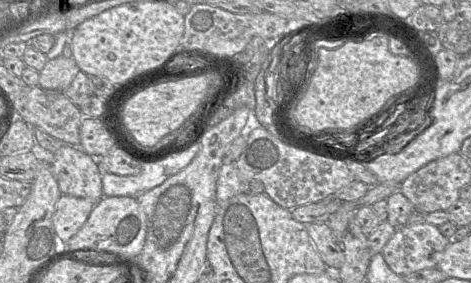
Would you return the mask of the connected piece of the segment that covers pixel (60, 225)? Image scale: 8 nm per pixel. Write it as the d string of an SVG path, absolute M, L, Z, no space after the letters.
M61 194L52 216L57 237L67 243L85 224L96 203L83 198Z

